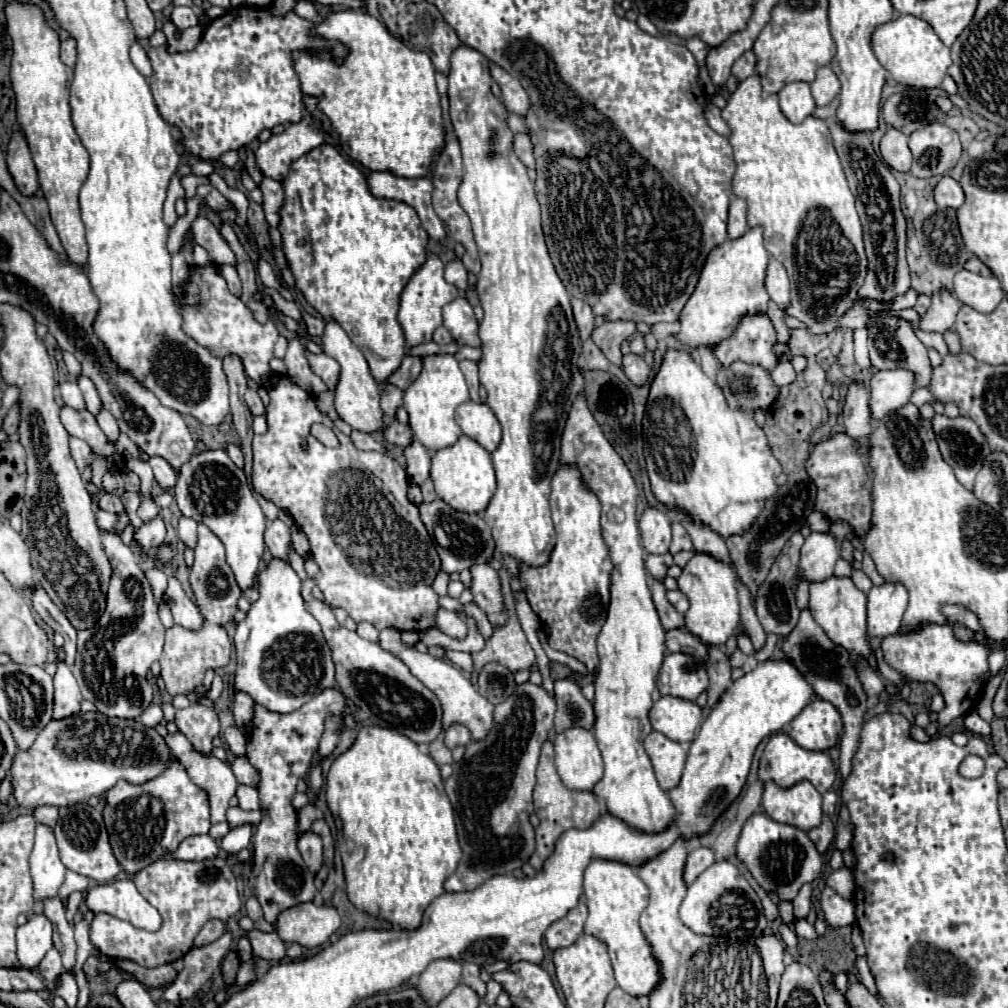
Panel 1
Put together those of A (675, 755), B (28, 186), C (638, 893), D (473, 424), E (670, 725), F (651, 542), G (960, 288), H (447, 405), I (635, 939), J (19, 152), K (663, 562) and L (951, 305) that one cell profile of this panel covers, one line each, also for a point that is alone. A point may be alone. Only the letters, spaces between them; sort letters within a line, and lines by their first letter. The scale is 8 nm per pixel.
A
B J
C I
D
E
F
G
H
K
L

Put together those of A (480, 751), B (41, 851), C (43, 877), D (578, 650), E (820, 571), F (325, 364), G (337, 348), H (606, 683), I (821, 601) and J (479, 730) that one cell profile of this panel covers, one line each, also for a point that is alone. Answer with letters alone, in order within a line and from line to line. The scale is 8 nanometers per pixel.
A
B C
D
E
F
G
H
I
J

